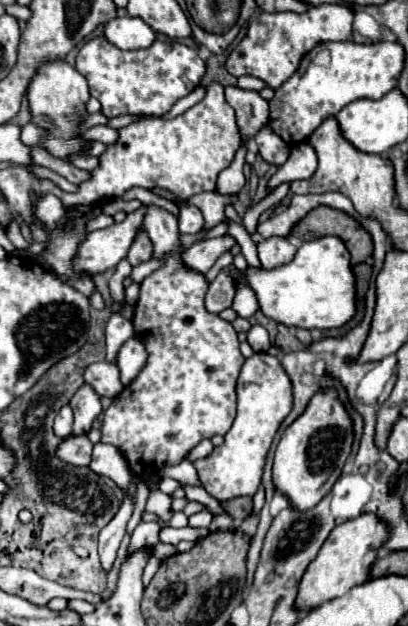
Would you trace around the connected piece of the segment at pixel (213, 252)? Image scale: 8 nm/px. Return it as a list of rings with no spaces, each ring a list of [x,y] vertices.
[[[224,234],[220,238],[208,238],[208,240],[200,240],[196,244],[192,244],[184,254],[182,254],[182,262],[186,262],[186,266],[190,266],[192,270],[198,272],[208,272],[214,262],[228,252],[232,246],[236,244],[236,240],[230,234]]]

